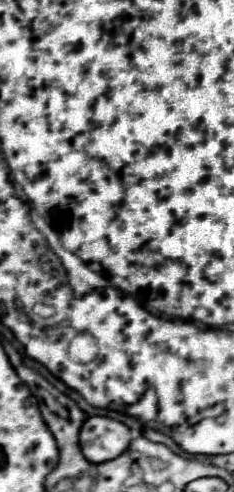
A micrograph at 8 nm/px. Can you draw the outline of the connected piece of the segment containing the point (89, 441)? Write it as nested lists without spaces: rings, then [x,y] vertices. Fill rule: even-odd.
[[[90,416],[82,426],[79,443],[88,461],[111,461],[129,447],[131,429],[109,417]]]

